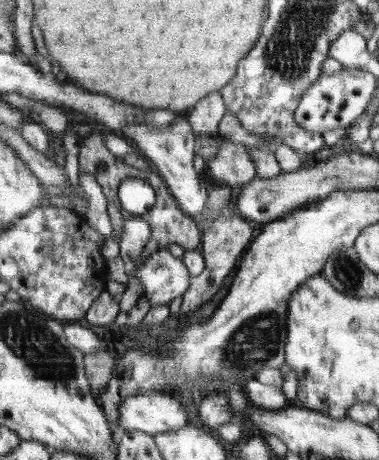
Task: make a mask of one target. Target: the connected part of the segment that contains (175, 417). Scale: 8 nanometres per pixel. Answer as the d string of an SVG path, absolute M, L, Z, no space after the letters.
M149 393L127 397L120 407L120 433L144 431L156 436L187 427L189 411L169 394Z

